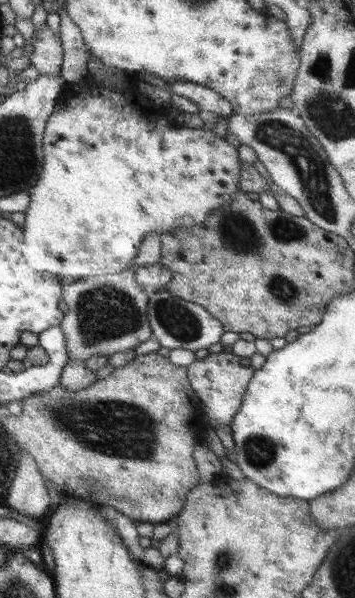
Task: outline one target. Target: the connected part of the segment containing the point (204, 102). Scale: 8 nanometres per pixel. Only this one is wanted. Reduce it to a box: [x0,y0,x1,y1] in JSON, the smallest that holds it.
[165,82,232,118]

